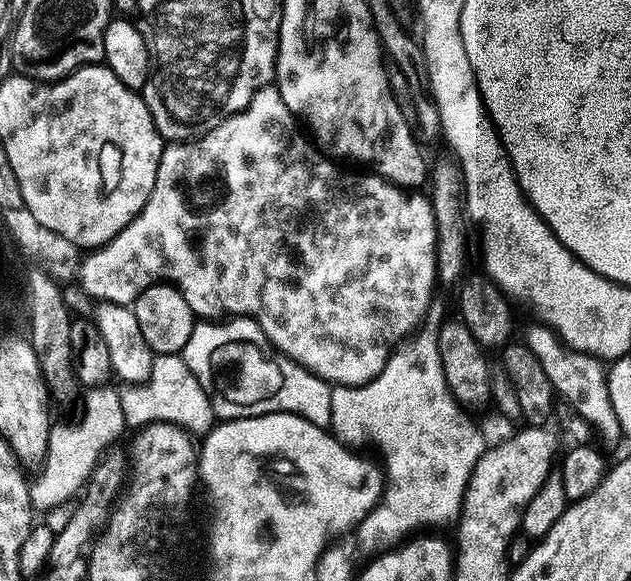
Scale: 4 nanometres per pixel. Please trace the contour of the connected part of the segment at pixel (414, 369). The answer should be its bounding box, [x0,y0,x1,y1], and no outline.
[329,298,488,554]

